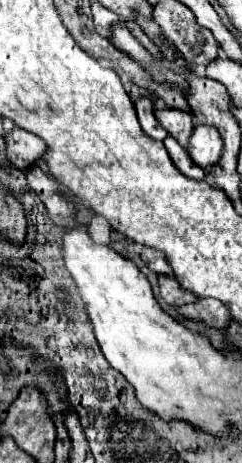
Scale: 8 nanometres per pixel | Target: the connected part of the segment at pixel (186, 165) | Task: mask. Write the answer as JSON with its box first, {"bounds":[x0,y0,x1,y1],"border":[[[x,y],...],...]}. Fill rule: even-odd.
{"bounds":[163,136,205,180],"border":[[[167,136],[163,142],[165,142],[165,148],[167,148],[173,164],[175,164],[185,176],[189,176],[189,178],[193,178],[193,180],[203,180],[203,178],[205,178],[205,172],[189,158],[187,150],[181,148],[179,142],[177,142],[173,136]]]}

